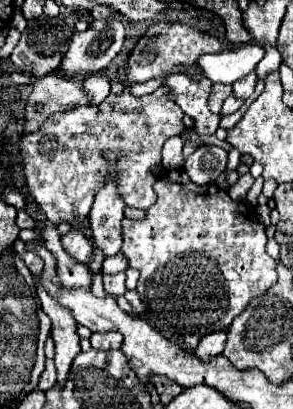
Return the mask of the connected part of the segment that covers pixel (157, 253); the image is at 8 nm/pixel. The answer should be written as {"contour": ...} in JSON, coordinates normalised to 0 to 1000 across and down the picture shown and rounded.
{"contour":[[[625,413],[563,418],[536,433],[522,462],[536,491],[495,516],[495,535],[420,535],[413,609],[440,633],[440,653],[481,663],[468,716],[495,746],[495,780],[597,834],[631,819],[700,824],[734,809],[768,809],[857,731],[898,721],[945,692],[939,633],[904,614],[904,555],[863,506],[829,491],[795,491],[775,467],[741,452],[679,457],[652,447]]]}

